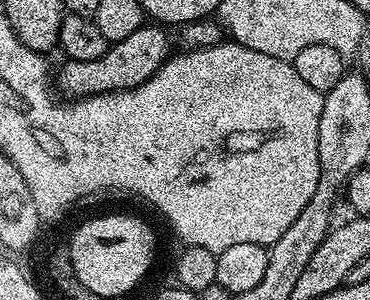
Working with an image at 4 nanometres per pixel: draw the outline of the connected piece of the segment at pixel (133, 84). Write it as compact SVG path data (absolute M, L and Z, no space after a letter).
M144 24L125 36L125 40L110 43L109 49L97 60L64 61L64 66L57 70L57 82L63 85L68 99L88 98L90 94L109 94L117 90L135 90L145 84L168 58L172 57L171 38L168 31L159 24Z

